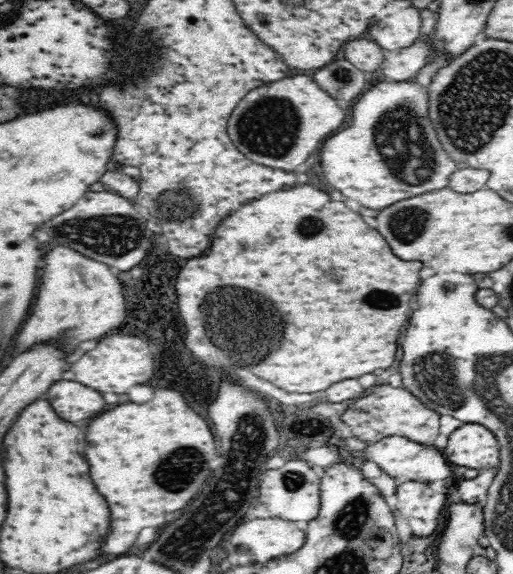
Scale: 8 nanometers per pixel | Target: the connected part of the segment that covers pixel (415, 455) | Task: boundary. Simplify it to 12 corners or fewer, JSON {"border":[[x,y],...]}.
{"border":[[390,435],[365,459],[398,480],[445,479],[452,465],[434,445]]}

